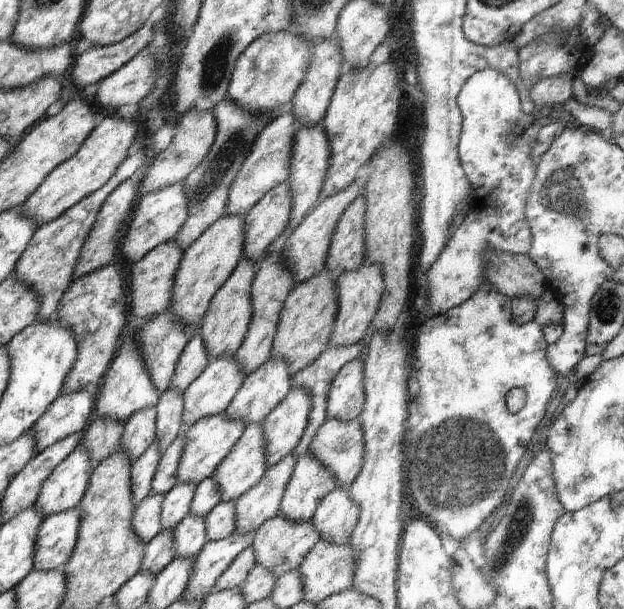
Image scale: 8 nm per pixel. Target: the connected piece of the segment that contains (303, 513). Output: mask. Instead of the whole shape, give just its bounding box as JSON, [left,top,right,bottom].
[280,453,337,521]

